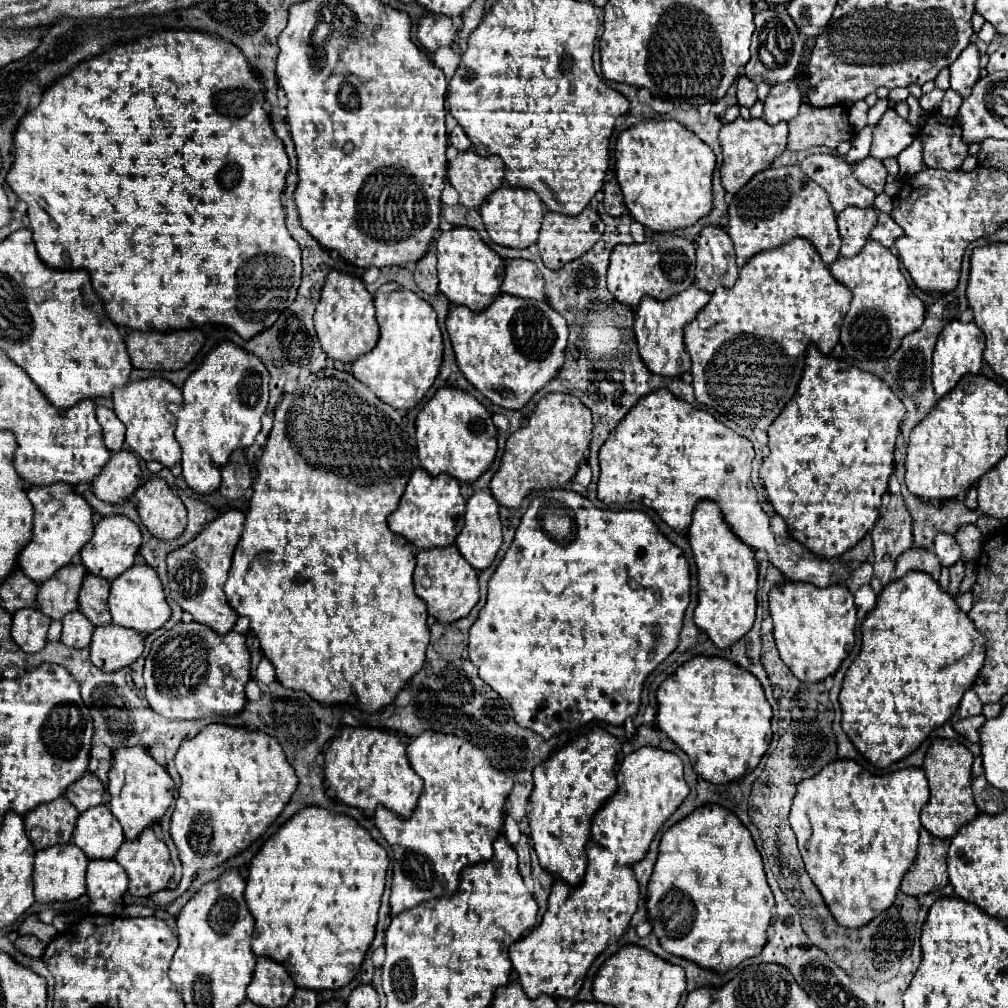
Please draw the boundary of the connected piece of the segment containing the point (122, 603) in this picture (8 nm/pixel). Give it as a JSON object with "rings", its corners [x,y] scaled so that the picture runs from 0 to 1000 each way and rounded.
{"rings":[[[132,562],[130,565],[122,567],[114,577],[110,577],[108,605],[116,621],[132,623],[144,631],[158,625],[170,611],[170,603],[164,595],[164,587],[158,577],[158,571],[148,562]]]}

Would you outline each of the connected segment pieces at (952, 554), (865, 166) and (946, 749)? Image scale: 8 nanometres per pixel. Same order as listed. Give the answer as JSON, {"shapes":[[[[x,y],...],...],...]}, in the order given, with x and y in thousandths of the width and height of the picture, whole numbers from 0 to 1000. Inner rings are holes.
{"shapes":[[[[930,530],[926,546],[932,552],[934,560],[939,562],[939,563],[945,562],[949,556],[953,556],[953,544],[943,530]]],[[[858,157],[852,163],[846,163],[846,171],[850,175],[850,179],[864,187],[868,192],[874,192],[878,187],[878,177],[880,177],[880,169],[876,165],[876,161],[868,159],[868,157]]],[[[928,734],[920,744],[916,764],[922,774],[924,792],[914,804],[914,817],[930,831],[945,831],[949,823],[969,810],[969,800],[963,786],[965,748],[949,734]]]]}

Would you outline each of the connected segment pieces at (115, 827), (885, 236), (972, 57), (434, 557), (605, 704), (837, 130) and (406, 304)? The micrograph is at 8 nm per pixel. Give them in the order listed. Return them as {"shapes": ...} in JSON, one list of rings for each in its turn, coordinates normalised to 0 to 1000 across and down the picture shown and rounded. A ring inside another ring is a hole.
{"shapes":[[[[94,800],[82,806],[72,825],[76,837],[90,853],[112,853],[118,839],[124,835],[118,813],[106,800]]],[[[870,210],[870,224],[864,228],[864,236],[874,240],[878,246],[884,246],[892,234],[896,234],[896,226],[884,216],[884,212]]],[[[963,42],[959,50],[955,50],[955,54],[943,63],[941,69],[943,69],[943,87],[955,97],[959,97],[967,85],[967,79],[973,77],[969,46]]],[[[451,540],[441,544],[428,544],[418,546],[414,550],[414,563],[412,563],[412,587],[424,599],[426,611],[439,619],[453,617],[461,613],[467,603],[475,597],[475,579],[473,579],[473,565],[455,550]]],[[[545,486],[543,490],[531,494],[527,502],[523,504],[521,512],[517,514],[517,520],[513,524],[511,536],[507,544],[503,546],[501,554],[497,556],[495,563],[491,565],[487,577],[485,577],[485,589],[483,589],[483,599],[475,607],[473,617],[465,625],[465,653],[467,657],[475,663],[475,671],[479,677],[483,677],[491,687],[503,694],[509,702],[511,714],[515,720],[525,722],[539,730],[541,734],[557,728],[563,722],[572,722],[574,718],[584,718],[586,714],[596,714],[608,720],[618,720],[620,712],[628,712],[634,706],[636,698],[636,685],[640,679],[640,673],[666,649],[670,647],[674,639],[674,627],[678,623],[678,611],[680,603],[684,601],[684,591],[686,591],[686,573],[684,573],[684,560],[668,538],[664,538],[652,522],[646,518],[646,514],[640,508],[634,506],[594,506],[586,500],[586,496],[578,494],[572,488],[566,486]],[[543,502],[559,502],[566,506],[568,514],[568,524],[570,524],[570,534],[564,538],[551,538],[537,522],[537,506]]],[[[797,103],[793,113],[783,121],[781,149],[793,151],[807,145],[820,145],[828,149],[834,141],[844,141],[848,135],[840,121],[840,109],[836,105],[824,105],[820,109]]],[[[392,280],[380,282],[374,288],[372,308],[378,335],[366,351],[350,359],[348,369],[356,379],[366,383],[374,395],[392,407],[408,407],[430,383],[438,365],[439,335],[434,323],[434,312],[428,302]]]]}

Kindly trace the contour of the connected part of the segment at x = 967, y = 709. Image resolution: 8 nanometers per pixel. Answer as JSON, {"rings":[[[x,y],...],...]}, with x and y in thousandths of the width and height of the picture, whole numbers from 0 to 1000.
{"rings":[[[959,685],[957,690],[955,690],[955,694],[953,694],[953,698],[951,698],[949,708],[951,708],[951,712],[961,712],[961,710],[973,708],[973,702],[975,702],[975,698],[969,692],[969,688],[965,685]]]}

